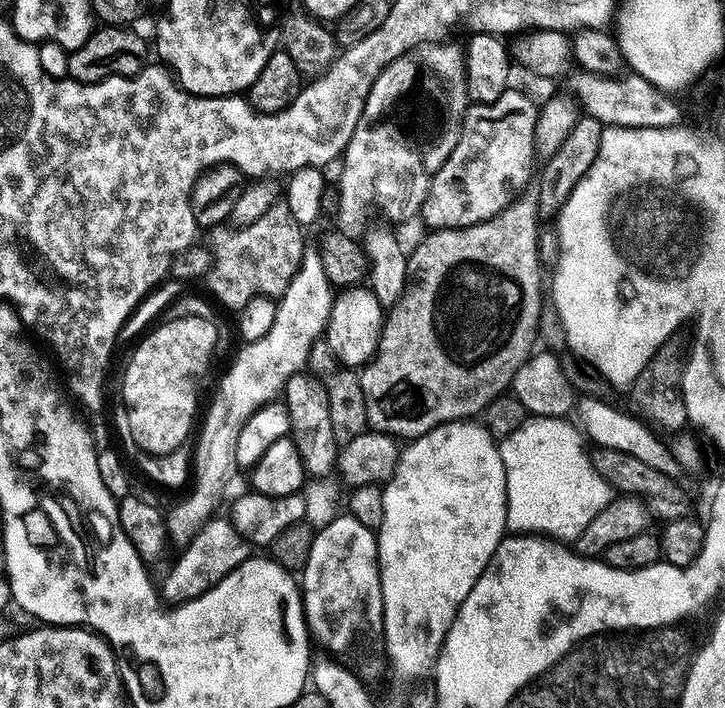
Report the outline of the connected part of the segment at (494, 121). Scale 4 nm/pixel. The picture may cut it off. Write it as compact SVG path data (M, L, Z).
M509 90L489 104L472 104L464 113L464 121L460 127L458 146L446 158L439 170L432 176L428 185L428 196L418 213L419 219L424 219L429 229L465 228L480 224L497 216L503 208L508 207L521 192L529 187L528 179L533 179L532 163L538 160L536 155L536 117L537 101L532 101L524 92Z

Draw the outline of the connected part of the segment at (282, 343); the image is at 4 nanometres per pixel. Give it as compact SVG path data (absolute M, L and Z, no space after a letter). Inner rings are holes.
M308 246L304 249L304 257L301 260L300 268L297 270L292 281L286 286L286 290L278 298L276 305L277 313L274 322L271 323L270 330L267 331L262 338L257 341L241 343L240 349L236 352L236 357L232 360L232 365L228 368L228 373L221 378L218 386L216 398L211 402L208 412L202 418L198 435L198 444L194 446L194 468L196 484L186 500L177 504L176 509L166 516L168 525L168 538L174 545L185 546L196 537L200 532L200 528L207 524L210 516L214 514L221 502L222 498L231 484L232 480L238 475L239 468L236 462L236 452L238 446L238 435L242 432L242 427L253 416L257 409L264 407L265 404L273 403L277 397L283 393L286 382L298 371L301 371L307 365L310 348L317 339L325 335L328 327L328 319L330 318L330 310L334 299L334 289L330 281L326 278L326 274L322 270L322 262L320 261L319 251L315 247Z

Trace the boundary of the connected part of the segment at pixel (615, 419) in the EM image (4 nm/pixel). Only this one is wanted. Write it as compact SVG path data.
M594 394L581 395L572 411L577 427L595 447L624 452L624 454L634 456L651 468L673 478L681 475L681 466L671 452L671 447L666 442L664 444L656 436L658 434L645 421L635 415L632 417L622 413L620 409L600 400L600 398Z

